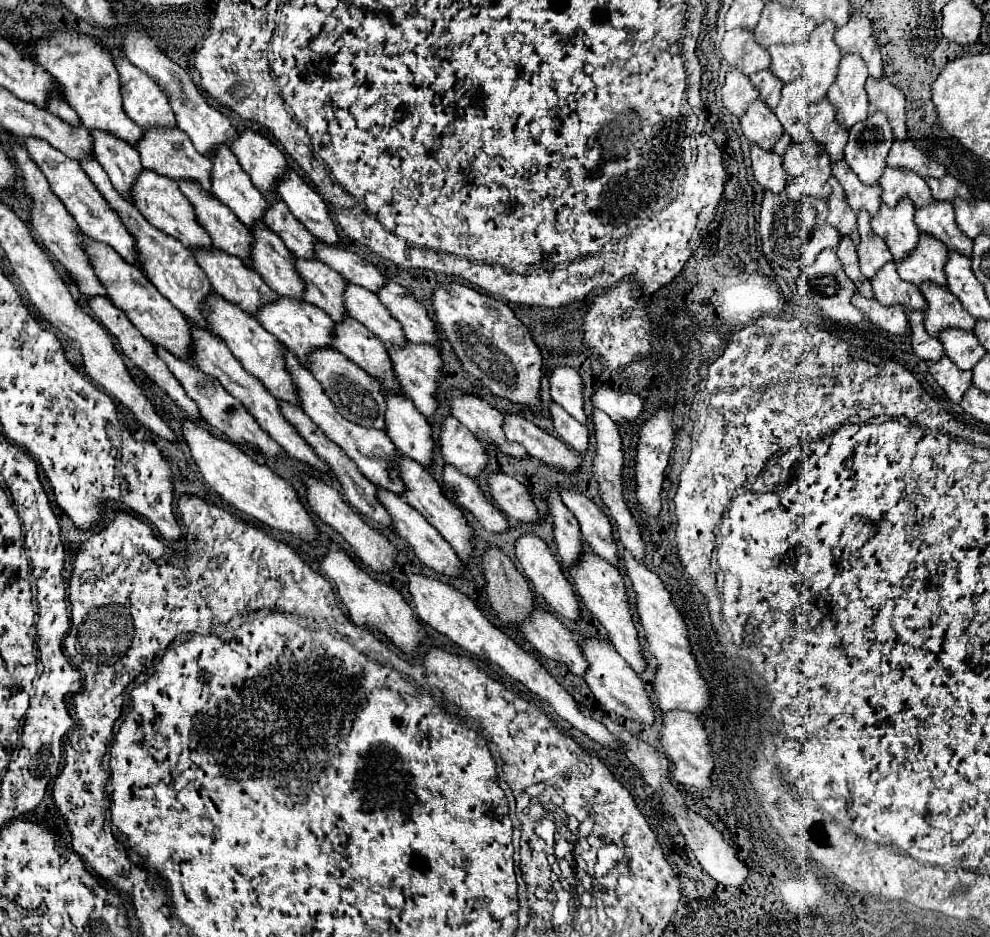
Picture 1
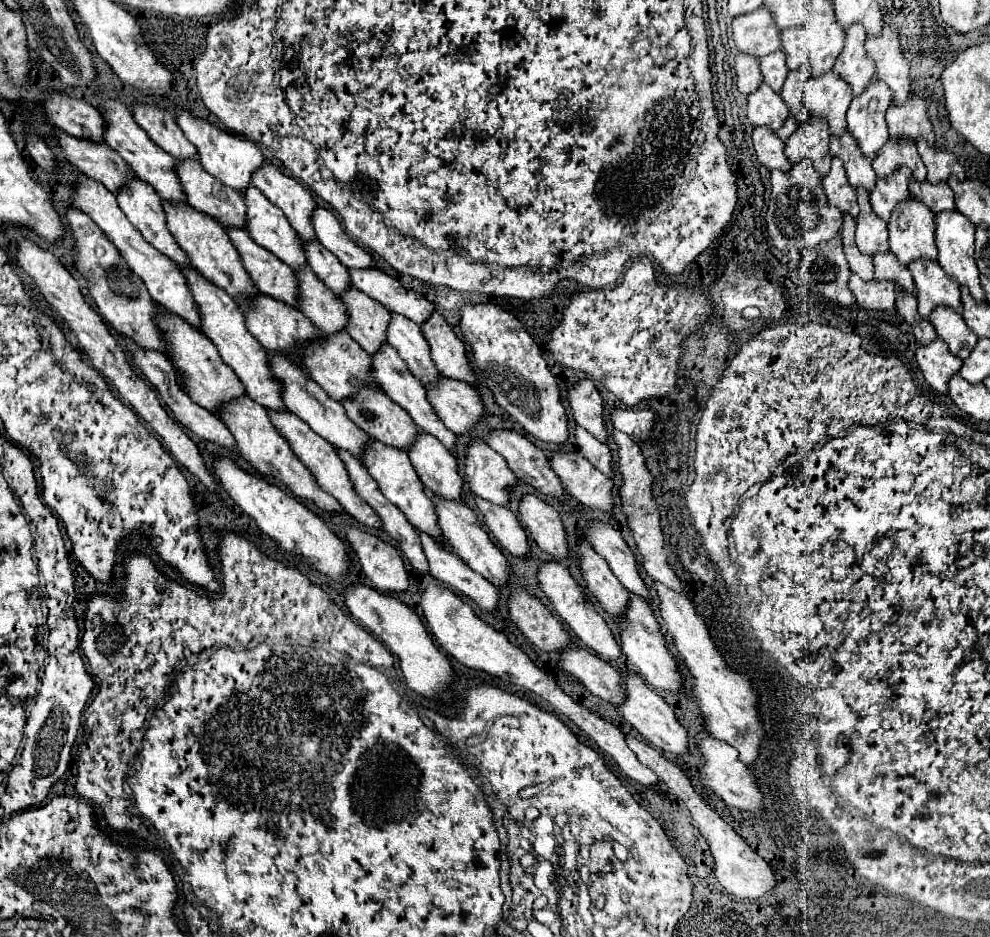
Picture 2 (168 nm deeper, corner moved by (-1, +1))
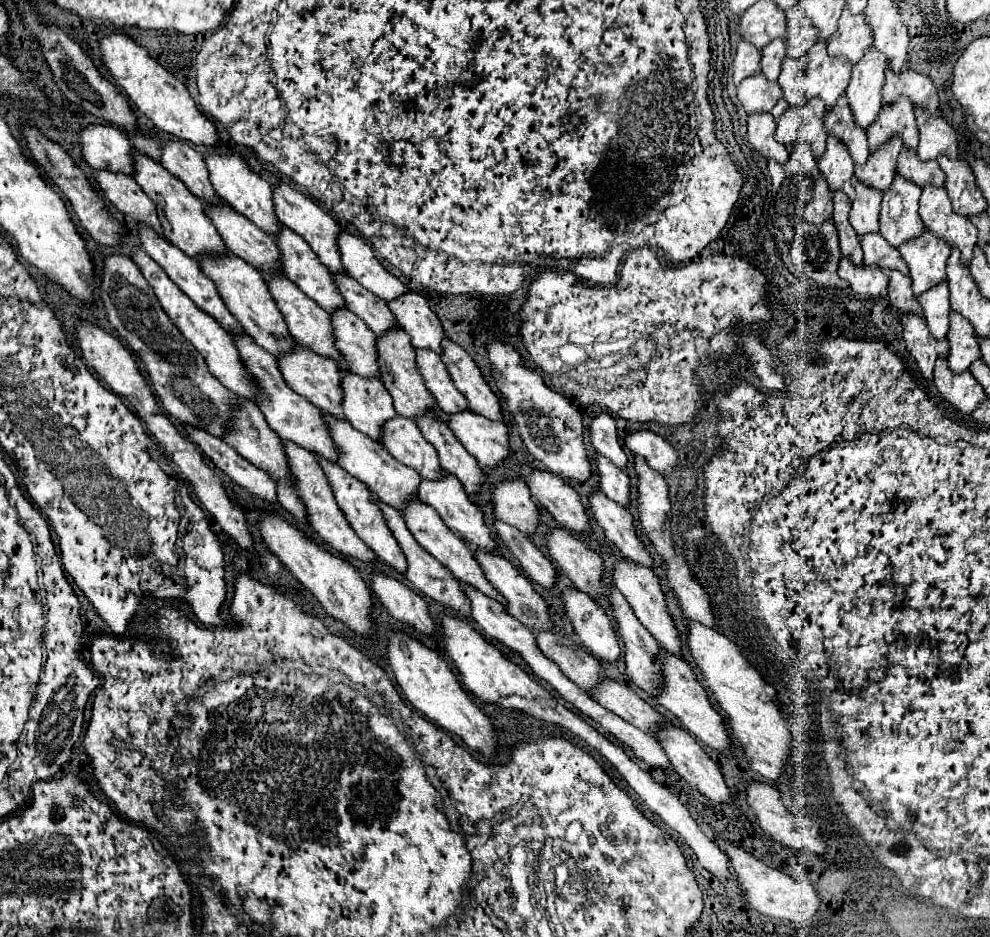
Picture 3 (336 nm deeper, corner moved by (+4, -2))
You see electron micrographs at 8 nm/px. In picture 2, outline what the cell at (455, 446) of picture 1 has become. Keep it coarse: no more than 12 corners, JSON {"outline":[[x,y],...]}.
{"outline":[[484,441],[468,447],[474,495],[502,507],[518,485],[506,459]]}

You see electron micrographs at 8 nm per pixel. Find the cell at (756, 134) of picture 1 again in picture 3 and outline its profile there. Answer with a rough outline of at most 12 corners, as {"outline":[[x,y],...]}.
{"outline":[[755,74],[737,86],[747,114],[771,112],[781,86]]}

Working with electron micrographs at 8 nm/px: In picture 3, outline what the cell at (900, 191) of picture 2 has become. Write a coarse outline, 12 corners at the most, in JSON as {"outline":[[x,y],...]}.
{"outline":[[893,138],[867,166],[855,166],[857,180],[885,192],[895,178],[903,142]]}

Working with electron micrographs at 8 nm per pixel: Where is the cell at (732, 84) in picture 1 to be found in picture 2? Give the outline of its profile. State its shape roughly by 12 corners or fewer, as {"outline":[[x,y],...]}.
{"outline":[[738,53],[738,89],[750,95],[762,83],[760,59]]}

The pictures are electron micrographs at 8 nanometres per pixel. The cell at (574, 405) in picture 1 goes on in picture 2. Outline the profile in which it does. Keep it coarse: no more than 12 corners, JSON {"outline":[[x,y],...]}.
{"outline":[[592,381],[568,391],[580,427],[606,443],[604,405]]}

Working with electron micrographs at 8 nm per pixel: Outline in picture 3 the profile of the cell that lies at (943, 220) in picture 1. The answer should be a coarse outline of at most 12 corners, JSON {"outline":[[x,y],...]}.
{"outline":[[901,150],[897,174],[919,188],[943,186],[937,162]]}

